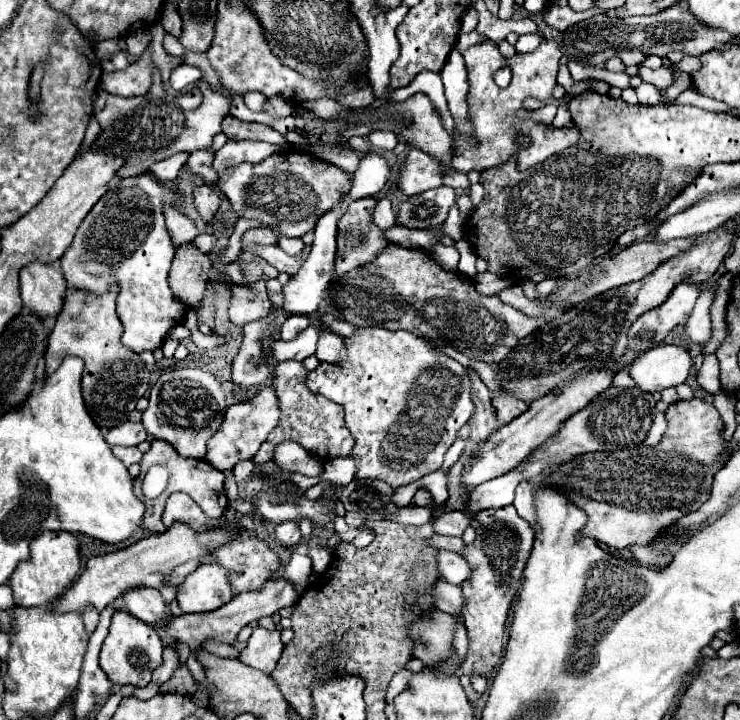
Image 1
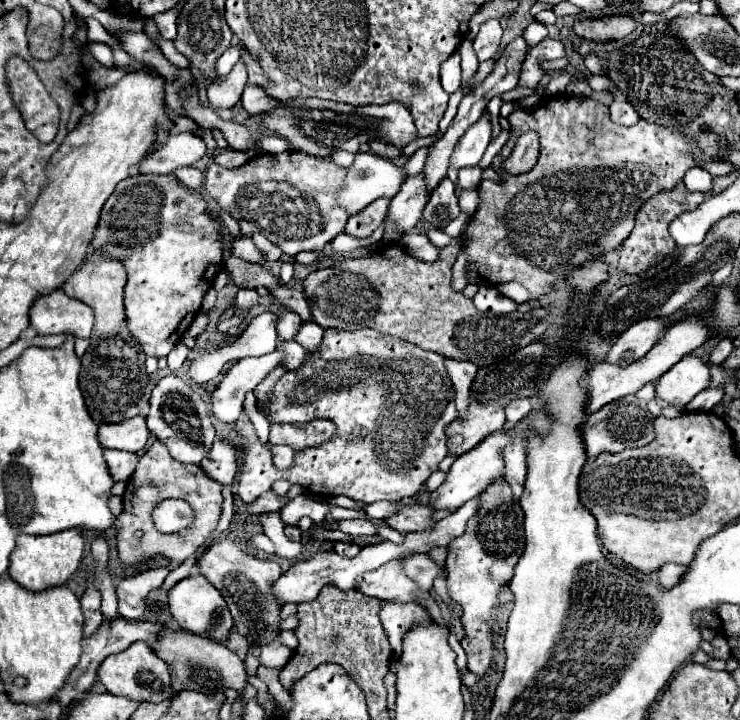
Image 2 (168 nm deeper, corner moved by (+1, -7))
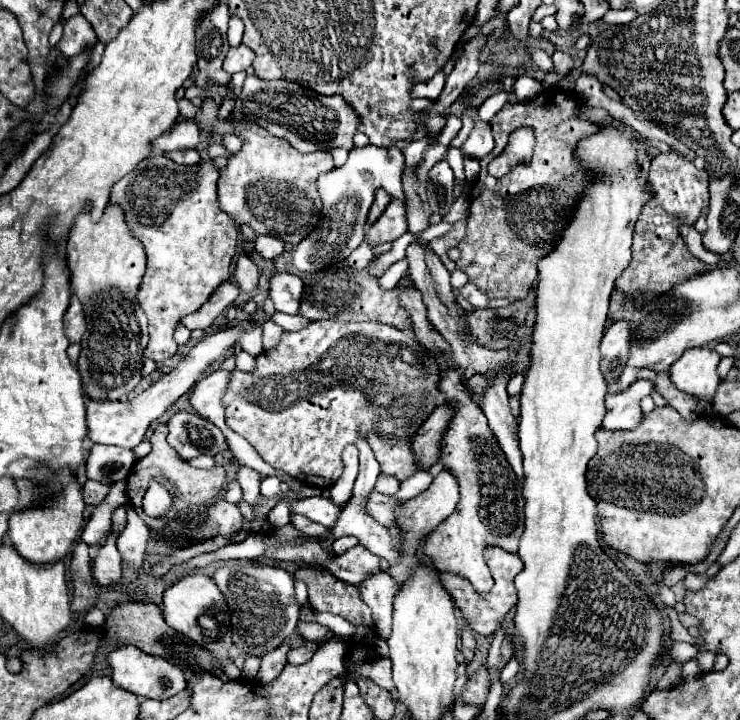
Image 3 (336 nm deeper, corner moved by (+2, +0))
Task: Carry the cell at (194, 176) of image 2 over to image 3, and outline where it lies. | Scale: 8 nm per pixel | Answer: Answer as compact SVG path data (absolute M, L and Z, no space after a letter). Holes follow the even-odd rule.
M185 149L185 153L165 153L169 159L181 165L197 165L199 163L199 151L195 149Z

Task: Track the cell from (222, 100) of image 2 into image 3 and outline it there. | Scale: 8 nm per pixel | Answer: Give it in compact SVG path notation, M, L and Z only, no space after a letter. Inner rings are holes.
M239 45L239 47L231 47L227 57L225 57L225 63L223 63L223 69L227 73L237 73L237 71L245 71L249 67L249 63L253 61L255 53L247 47L247 45Z

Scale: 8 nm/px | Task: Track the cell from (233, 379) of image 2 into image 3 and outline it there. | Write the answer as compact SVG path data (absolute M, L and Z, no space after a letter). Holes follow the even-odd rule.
M215 371L201 381L195 383L195 387L189 393L189 405L207 421L215 423L221 431L227 429L225 425L225 411L221 403L221 395L225 393L229 385L229 371Z

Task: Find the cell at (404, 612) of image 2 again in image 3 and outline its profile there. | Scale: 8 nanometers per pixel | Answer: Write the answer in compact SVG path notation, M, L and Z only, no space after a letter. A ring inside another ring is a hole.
M387 571L373 573L357 587L361 599L369 605L373 613L373 623L377 633L387 639L391 635L391 613L393 613L393 597L399 591L399 585L391 579Z

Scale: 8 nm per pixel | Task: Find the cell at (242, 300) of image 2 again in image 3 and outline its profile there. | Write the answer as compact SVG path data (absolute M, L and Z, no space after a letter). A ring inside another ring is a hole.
M245 253L245 255L237 257L237 267L235 267L235 273L233 273L233 281L245 293L255 291L255 287L259 283L259 267L251 259L251 255Z

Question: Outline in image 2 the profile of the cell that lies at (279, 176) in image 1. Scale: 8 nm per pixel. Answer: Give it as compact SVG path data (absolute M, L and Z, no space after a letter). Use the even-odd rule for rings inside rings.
M302 152L264 154L272 160L270 166L254 162L254 158L236 170L226 170L210 164L206 170L206 192L226 210L238 224L242 234L262 232L270 242L278 244L288 256L302 250L322 250L346 226L346 210L338 208L336 196L346 180L346 170L328 158L316 158Z

